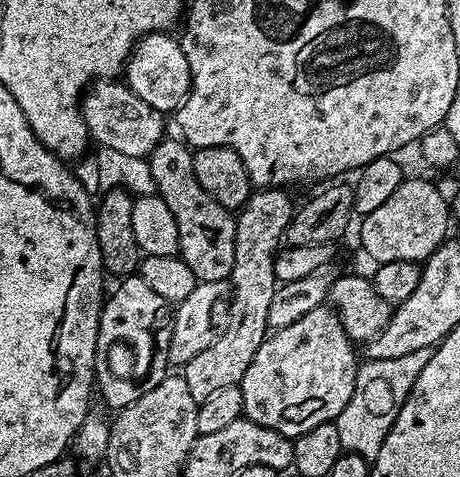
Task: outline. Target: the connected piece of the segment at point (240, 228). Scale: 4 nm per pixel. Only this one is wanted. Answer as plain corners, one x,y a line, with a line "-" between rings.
285,188
258,189
251,192
244,208
237,214
236,263
228,278
233,293
232,309
236,316
222,332
220,339
212,343
212,347
200,351
196,359
184,366
188,391
192,391
194,401
201,403
215,391
241,385
244,371
248,371
248,363
252,363
256,351
260,351
260,343
267,339
270,329
268,309
276,288
274,254
283,244
296,208
295,202
290,202
286,193
289,192

